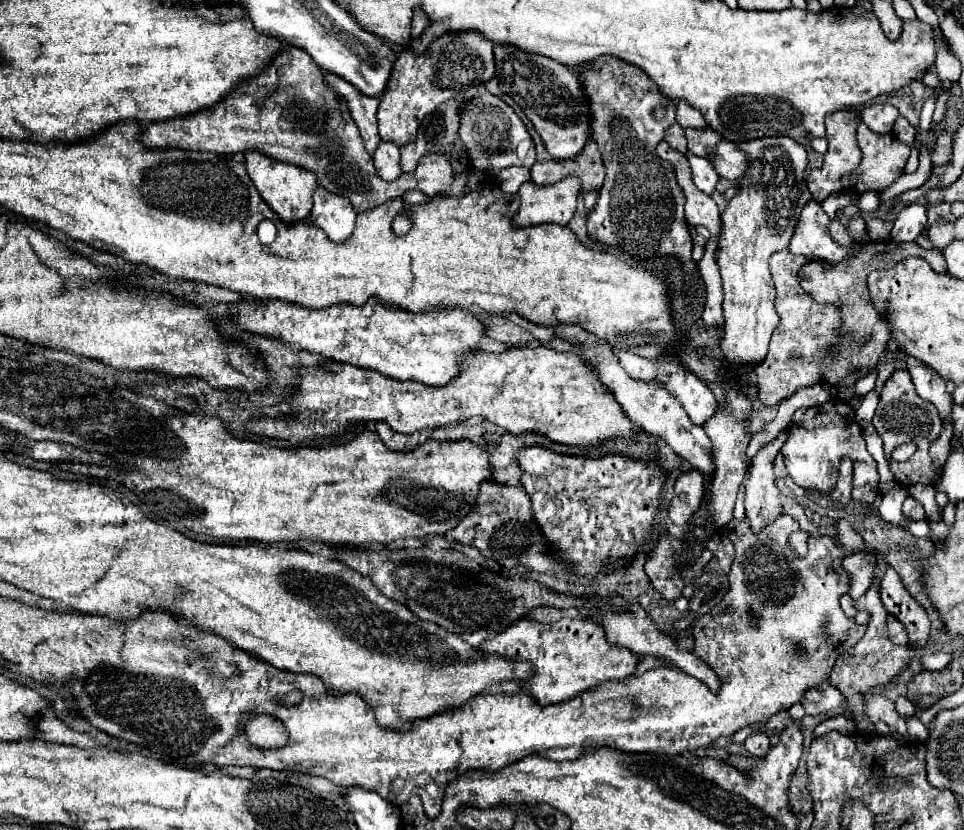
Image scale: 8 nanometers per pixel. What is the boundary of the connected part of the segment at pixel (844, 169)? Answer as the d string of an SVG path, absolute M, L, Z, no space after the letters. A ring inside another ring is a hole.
M841 110L841 112L831 112L831 114L825 116L825 126L827 126L827 136L825 138L829 142L829 150L823 156L823 166L809 170L809 178L807 178L809 192L813 194L815 200L825 200L833 192L847 190L845 182L861 162L861 150L859 150L856 140L856 130L859 122L861 122L861 116L859 116L857 110Z

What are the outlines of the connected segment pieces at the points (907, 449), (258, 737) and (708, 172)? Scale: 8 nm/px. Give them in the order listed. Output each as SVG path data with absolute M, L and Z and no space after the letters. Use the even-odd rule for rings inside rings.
M911 442L911 444L901 444L901 446L897 446L897 448L893 450L891 458L893 458L895 462L905 462L905 460L909 460L909 458L913 456L913 452L915 452L913 442Z
M255 716L247 726L245 726L245 732L247 732L247 738L255 744L255 746L261 746L261 748L277 748L277 746L283 746L287 740L287 732L281 728L283 724L279 722L273 722L271 718L267 716Z
M685 152L685 156L687 156L687 160L689 160L689 164L691 164L691 170L693 170L693 180L695 180L695 186L699 188L699 190L703 190L705 194L713 194L713 190L715 190L715 184L717 184L717 180L719 180L719 176L717 176L717 172L713 170L713 166L709 164L709 160L705 160L705 158L699 158L699 156L695 156L693 152Z

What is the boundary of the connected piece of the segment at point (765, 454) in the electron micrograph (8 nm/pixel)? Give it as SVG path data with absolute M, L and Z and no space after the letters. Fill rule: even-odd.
M781 432L771 444L763 446L749 468L749 482L745 486L745 508L755 534L759 534L771 520L783 514L779 490L775 486L773 460L787 436L787 432Z

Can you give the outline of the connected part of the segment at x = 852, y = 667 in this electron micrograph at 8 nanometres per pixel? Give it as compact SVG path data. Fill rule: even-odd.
M871 586L867 590L867 594L855 602L855 606L857 606L857 610L869 610L871 612L871 620L869 620L865 638L855 648L845 650L845 654L841 654L841 658L833 666L833 686L839 688L845 698L849 698L851 708L855 708L855 704L861 706L863 696L869 690L893 682L903 670L909 668L909 662L915 656L915 648L913 646L895 646L889 640L887 610L883 608L879 592L875 590L875 586Z

